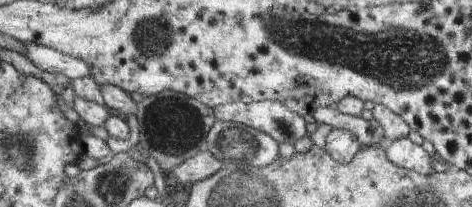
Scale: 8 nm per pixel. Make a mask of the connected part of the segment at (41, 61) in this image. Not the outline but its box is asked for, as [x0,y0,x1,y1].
[25,42,91,80]

